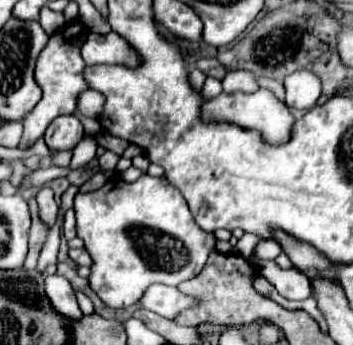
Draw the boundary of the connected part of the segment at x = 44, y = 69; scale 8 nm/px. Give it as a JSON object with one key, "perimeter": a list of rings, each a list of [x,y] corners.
{"perimeter":[[[73,20],[61,32],[53,34],[49,38],[45,50],[39,54],[37,66],[35,66],[35,78],[43,90],[43,98],[23,120],[23,136],[17,146],[19,150],[27,150],[33,144],[33,140],[41,138],[53,118],[57,118],[61,114],[73,114],[77,110],[79,94],[89,90],[89,84],[83,76],[85,62],[81,58],[81,46],[85,44],[85,40],[87,40],[87,28],[83,26],[83,22]]]}

